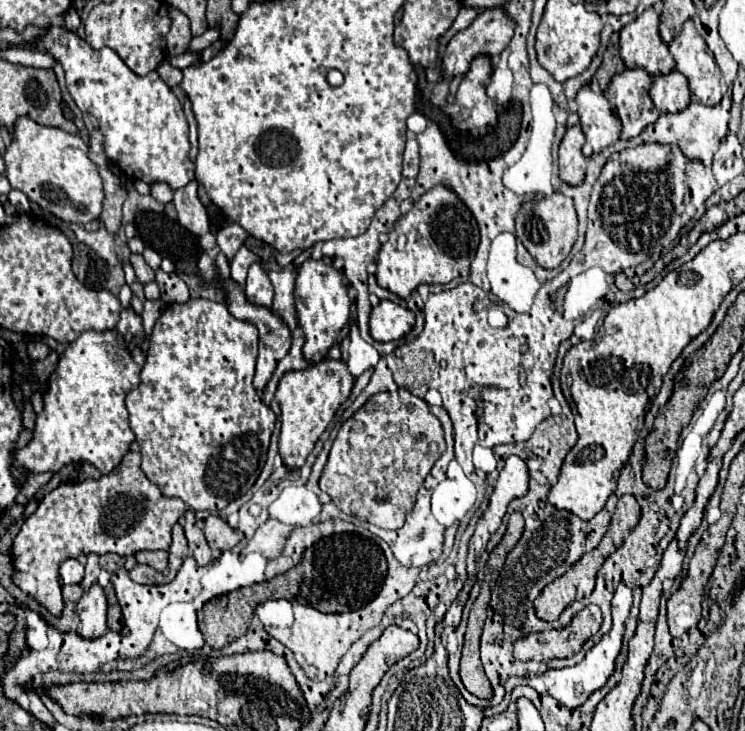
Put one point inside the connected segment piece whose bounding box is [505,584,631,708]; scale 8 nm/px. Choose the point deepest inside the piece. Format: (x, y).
(572, 686)

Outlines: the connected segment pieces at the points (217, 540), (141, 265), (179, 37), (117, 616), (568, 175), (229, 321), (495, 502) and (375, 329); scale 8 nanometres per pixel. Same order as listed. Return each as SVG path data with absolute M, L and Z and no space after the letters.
M211 514L205 518L203 522L203 532L205 532L205 538L209 542L211 548L217 548L217 550L229 550L233 548L235 544L239 544L245 536L243 532L231 528L225 520L221 520L217 514Z
M131 254L129 262L131 262L131 266L135 268L135 274L137 274L137 280L139 280L139 282L145 284L145 282L149 282L149 280L155 278L155 272L153 272L151 266L143 260L143 256L139 256L139 254Z
M167 4L167 8L169 8L169 18L171 18L171 30L167 34L167 54L179 56L179 54L185 54L187 42L191 40L189 18L171 4Z
M105 586L105 592L107 592L107 598L109 598L109 614L107 614L107 624L111 630L117 630L121 634L127 634L127 626L123 622L123 614L121 614L121 608L117 604L117 598L115 598L115 592L113 592L113 586Z
M567 126L565 136L559 144L559 178L571 186L577 186L579 182L583 182L583 174L585 174L585 156L581 154L583 142L585 142L585 136L581 126Z
M189 300L185 304L169 304L163 308L159 320L155 322L153 334L151 334L151 342L149 342L149 352L147 352L147 360L145 366L141 370L141 384L131 390L125 398L127 410L129 410L129 426L137 436L137 442L141 446L141 470L145 472L145 476L155 482L161 492L165 496L177 496L181 498L187 508L191 510L211 510L217 512L221 508L225 508L231 500L243 496L257 480L257 476L261 474L265 460L267 460L267 448L269 448L269 438L273 434L275 428L275 412L263 404L263 400L259 398L255 386L253 386L253 376L255 376L255 360L257 360L257 328L253 322L247 320L239 320L235 316L229 314L229 310L225 308L225 304L221 302L211 302L211 300Z
M509 456L505 462L505 468L499 472L497 484L493 488L491 500L487 510L483 512L477 526L495 526L499 528L501 518L507 512L507 504L513 498L519 498L527 492L529 486L529 472L527 464L519 456Z
M381 300L371 310L371 336L379 342L403 338L415 324L415 314L391 300Z

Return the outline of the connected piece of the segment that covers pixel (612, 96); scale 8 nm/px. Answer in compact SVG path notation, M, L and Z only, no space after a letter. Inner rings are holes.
M627 68L615 74L607 86L607 100L623 122L621 138L637 136L643 126L659 118L659 110L649 98L651 76L643 68Z

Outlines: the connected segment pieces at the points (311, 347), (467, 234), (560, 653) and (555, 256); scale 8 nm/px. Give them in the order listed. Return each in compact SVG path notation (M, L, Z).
M305 260L297 270L295 306L305 334L303 352L307 354L307 360L317 362L339 340L343 328L351 320L351 298L347 294L347 286L343 286L343 274L325 260Z
M439 184L423 194L415 208L397 220L395 228L399 234L403 232L398 242L385 242L377 254L379 286L407 300L419 284L447 284L459 276L469 278L469 264L479 246L479 226L471 210L449 186Z
M585 606L573 616L573 620L561 630L533 632L515 642L515 658L521 662L527 660L551 660L551 658L569 658L579 652L583 642L593 636L601 626L599 606Z
M551 194L543 200L523 202L515 218L517 238L543 268L557 268L571 252L577 238L577 214L569 196Z

